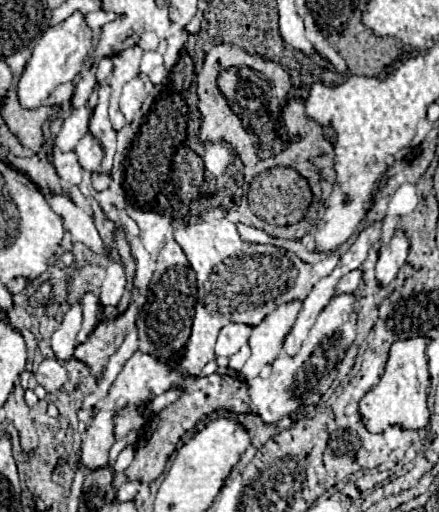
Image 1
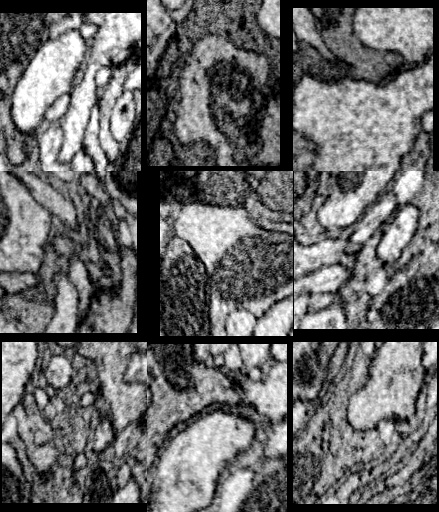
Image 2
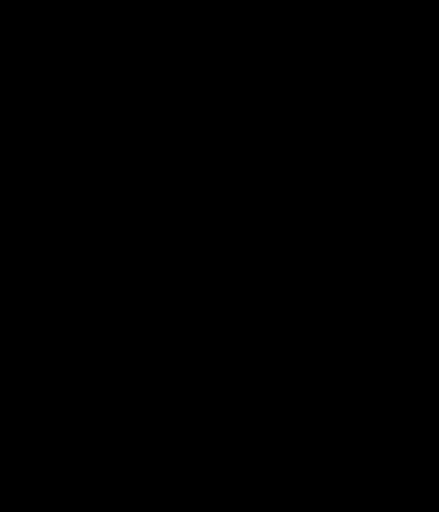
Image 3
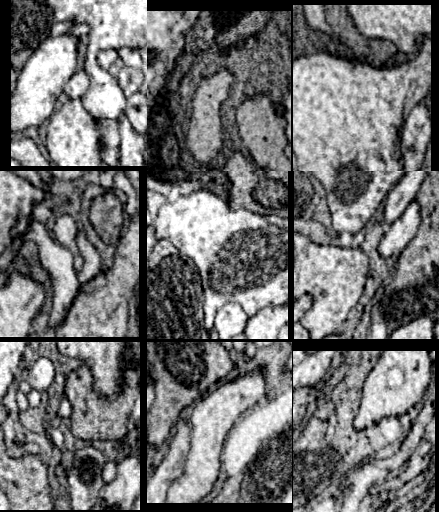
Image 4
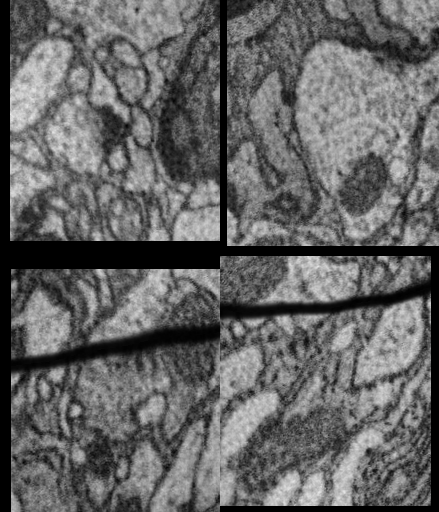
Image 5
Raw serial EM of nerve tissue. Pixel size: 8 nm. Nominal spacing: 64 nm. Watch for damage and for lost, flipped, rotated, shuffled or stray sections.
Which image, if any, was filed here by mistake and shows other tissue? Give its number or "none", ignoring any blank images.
none

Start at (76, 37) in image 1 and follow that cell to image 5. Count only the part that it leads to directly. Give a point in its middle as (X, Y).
(31, 93)

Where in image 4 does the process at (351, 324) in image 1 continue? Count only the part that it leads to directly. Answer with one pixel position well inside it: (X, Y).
(311, 372)

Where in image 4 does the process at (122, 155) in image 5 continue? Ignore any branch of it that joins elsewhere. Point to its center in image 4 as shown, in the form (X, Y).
(110, 156)

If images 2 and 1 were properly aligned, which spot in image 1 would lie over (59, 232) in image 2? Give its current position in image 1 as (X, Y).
(68, 233)

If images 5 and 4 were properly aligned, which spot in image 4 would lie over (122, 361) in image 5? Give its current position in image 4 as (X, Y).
(108, 368)

